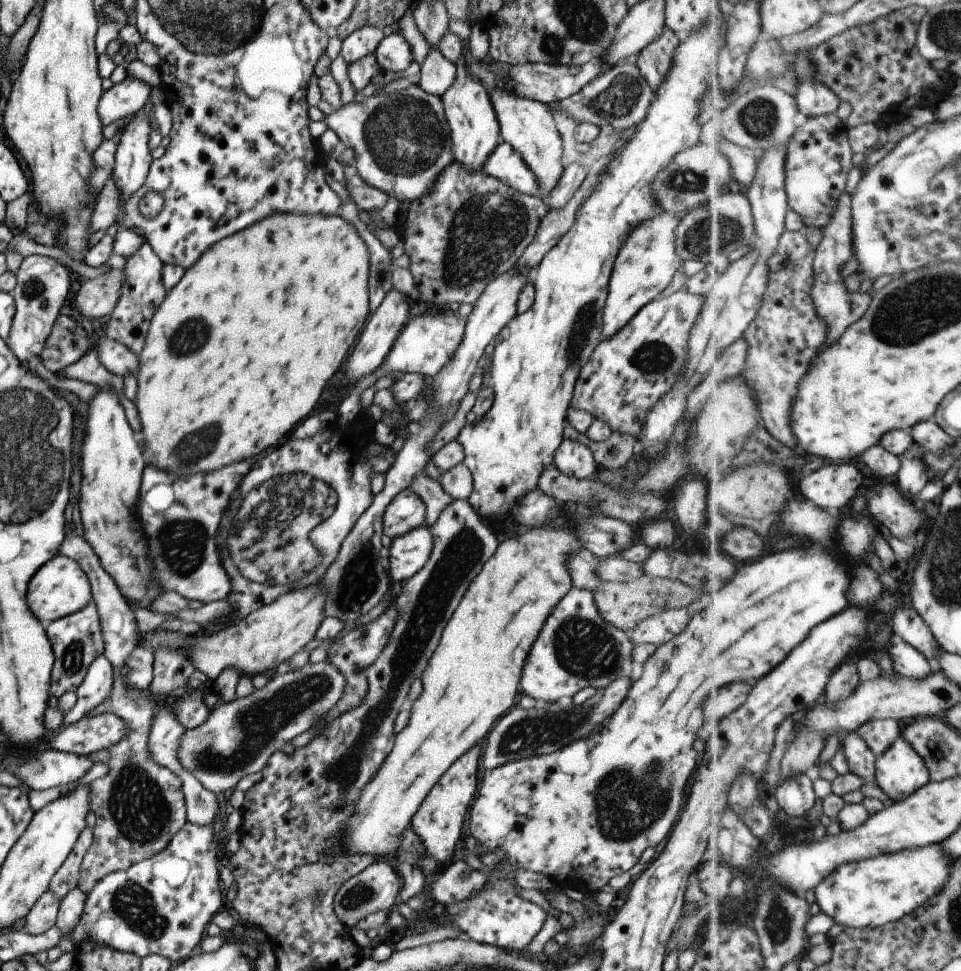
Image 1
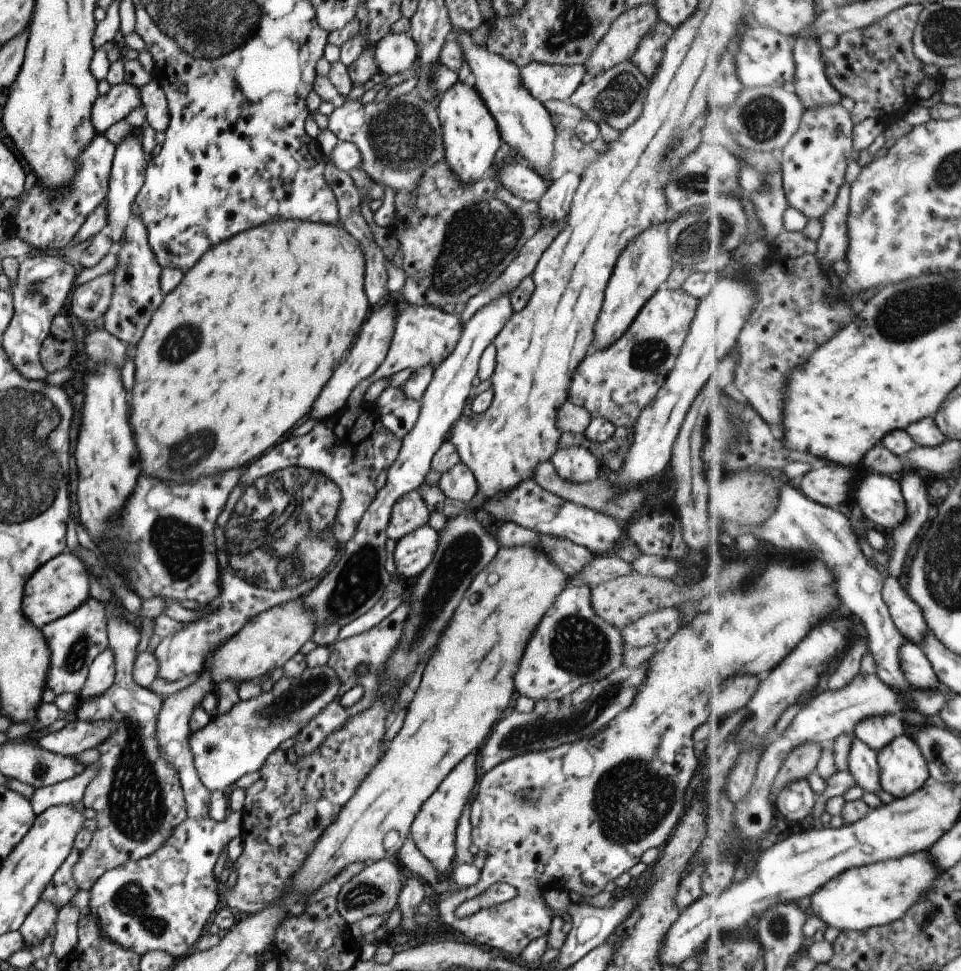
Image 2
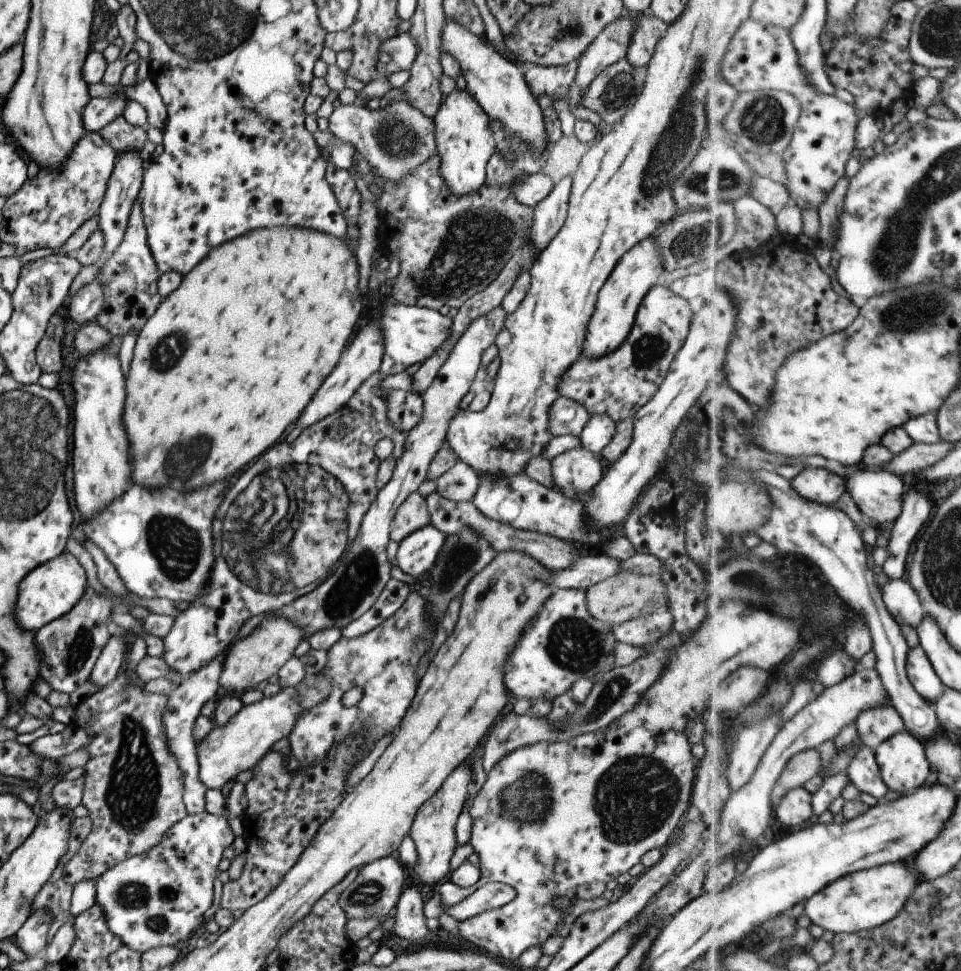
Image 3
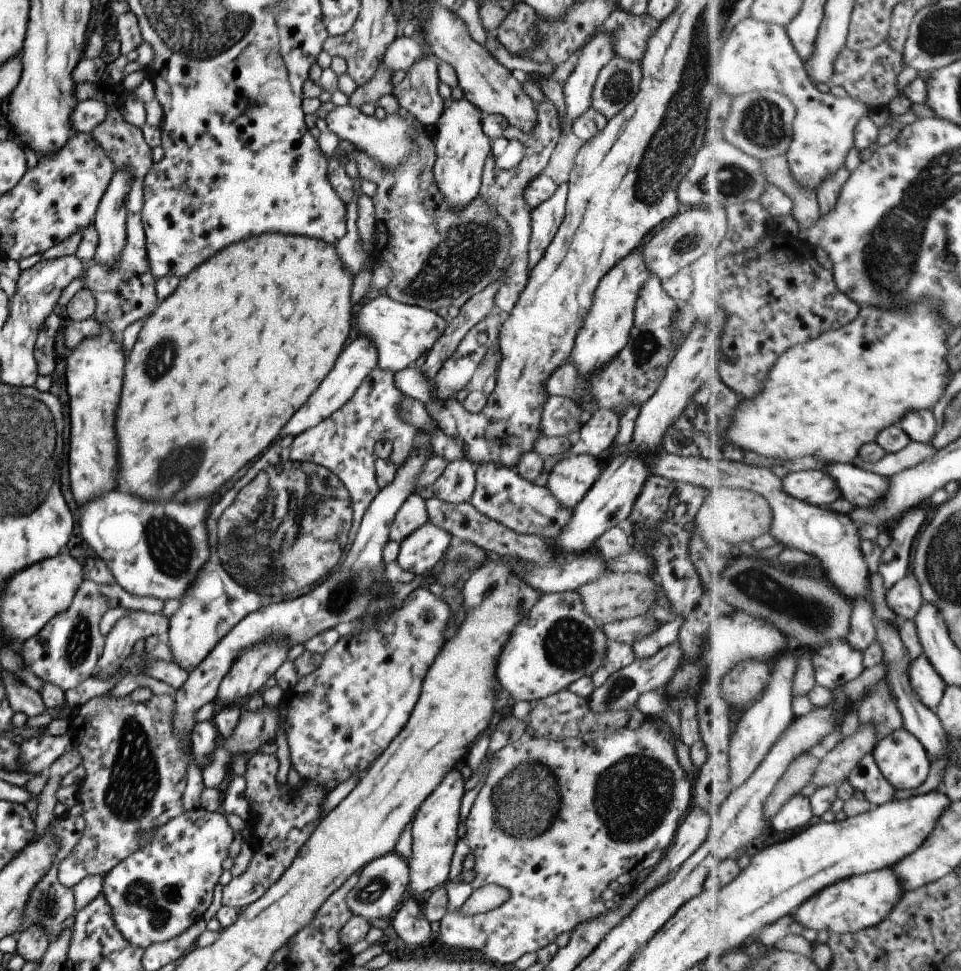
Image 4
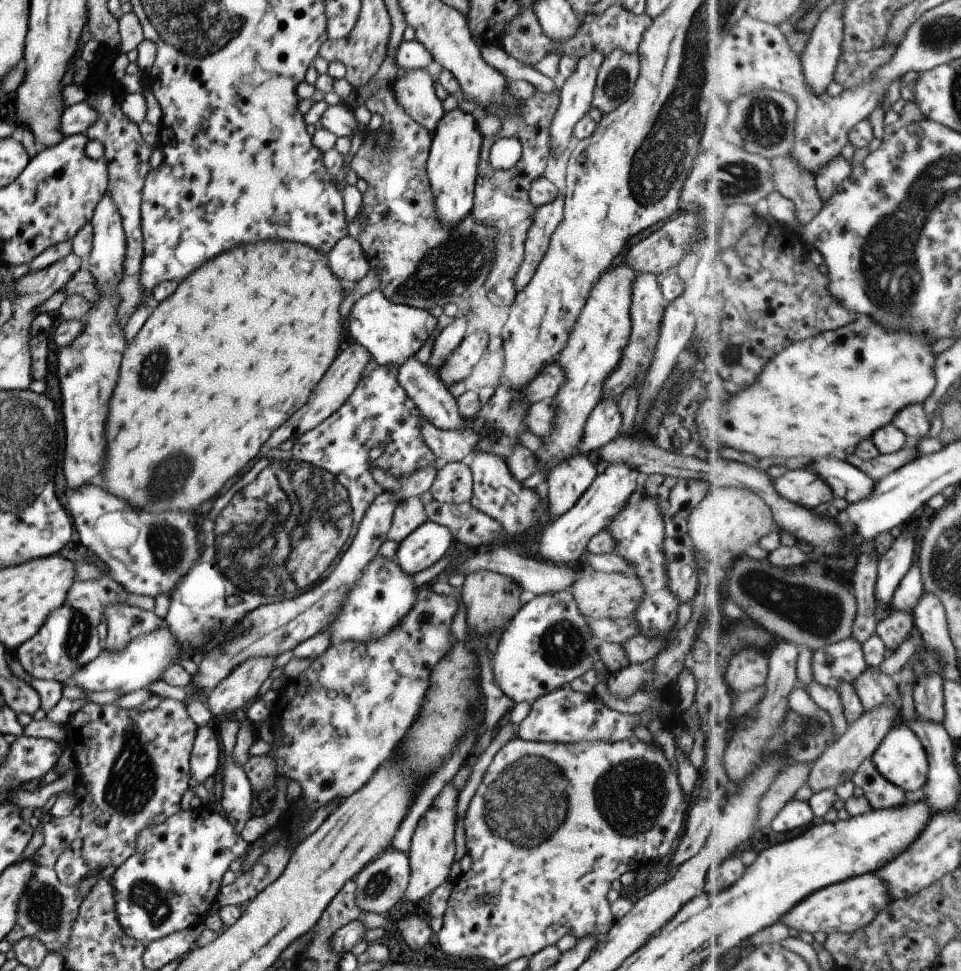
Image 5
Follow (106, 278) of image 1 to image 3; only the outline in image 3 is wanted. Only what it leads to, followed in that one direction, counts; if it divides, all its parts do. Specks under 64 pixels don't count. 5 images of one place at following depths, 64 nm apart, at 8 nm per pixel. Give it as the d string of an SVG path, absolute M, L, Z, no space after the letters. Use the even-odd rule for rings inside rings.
M94 279L71 296L69 306L67 306L68 318L80 324L94 321L99 315L101 306L103 306L101 284Z

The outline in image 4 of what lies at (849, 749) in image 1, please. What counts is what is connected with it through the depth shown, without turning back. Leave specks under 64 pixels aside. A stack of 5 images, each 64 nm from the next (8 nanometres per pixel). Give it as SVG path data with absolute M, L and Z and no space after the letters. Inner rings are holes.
M872 753L865 756L855 770L851 770L849 783L858 791L864 792L864 796L873 807L883 806L895 800L893 796L897 790L881 773Z

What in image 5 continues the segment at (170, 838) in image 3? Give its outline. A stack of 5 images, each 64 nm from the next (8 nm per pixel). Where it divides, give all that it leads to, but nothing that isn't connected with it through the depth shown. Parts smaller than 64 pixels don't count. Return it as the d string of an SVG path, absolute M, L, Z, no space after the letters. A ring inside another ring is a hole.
M205 806L191 811L181 810L143 830L136 838L134 854L110 870L108 877L118 925L129 938L147 946L171 933L202 924L214 905L223 872L232 860L239 860L246 845L240 836L233 834L233 826L221 811L209 810Z

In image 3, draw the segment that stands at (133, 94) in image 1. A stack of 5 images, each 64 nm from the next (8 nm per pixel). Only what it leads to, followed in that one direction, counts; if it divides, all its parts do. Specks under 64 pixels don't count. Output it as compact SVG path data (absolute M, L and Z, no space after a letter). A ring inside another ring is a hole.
M113 94L109 98L90 98L81 110L81 124L87 132L98 132L121 115L127 106L127 98Z

